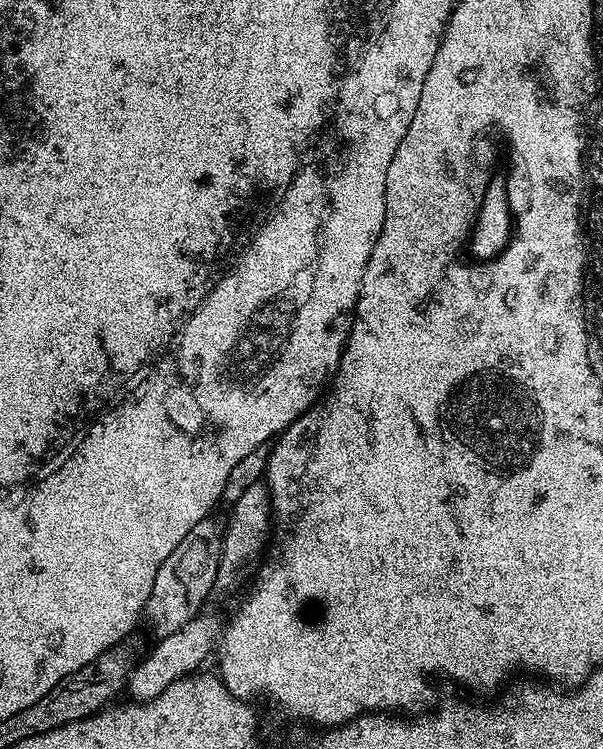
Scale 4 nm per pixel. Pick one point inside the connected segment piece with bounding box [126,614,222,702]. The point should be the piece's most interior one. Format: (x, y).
(177, 655)

